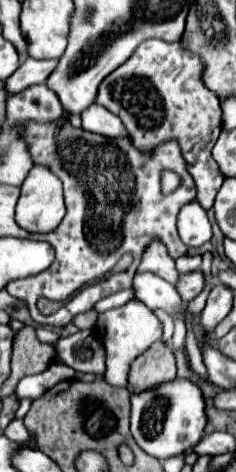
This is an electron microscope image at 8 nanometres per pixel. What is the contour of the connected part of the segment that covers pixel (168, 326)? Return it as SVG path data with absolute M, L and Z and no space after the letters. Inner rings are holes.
M155 309L153 312L163 324L163 335L161 337L161 340L163 340L163 342L166 344L171 343L174 333L174 323L172 318L162 309Z

